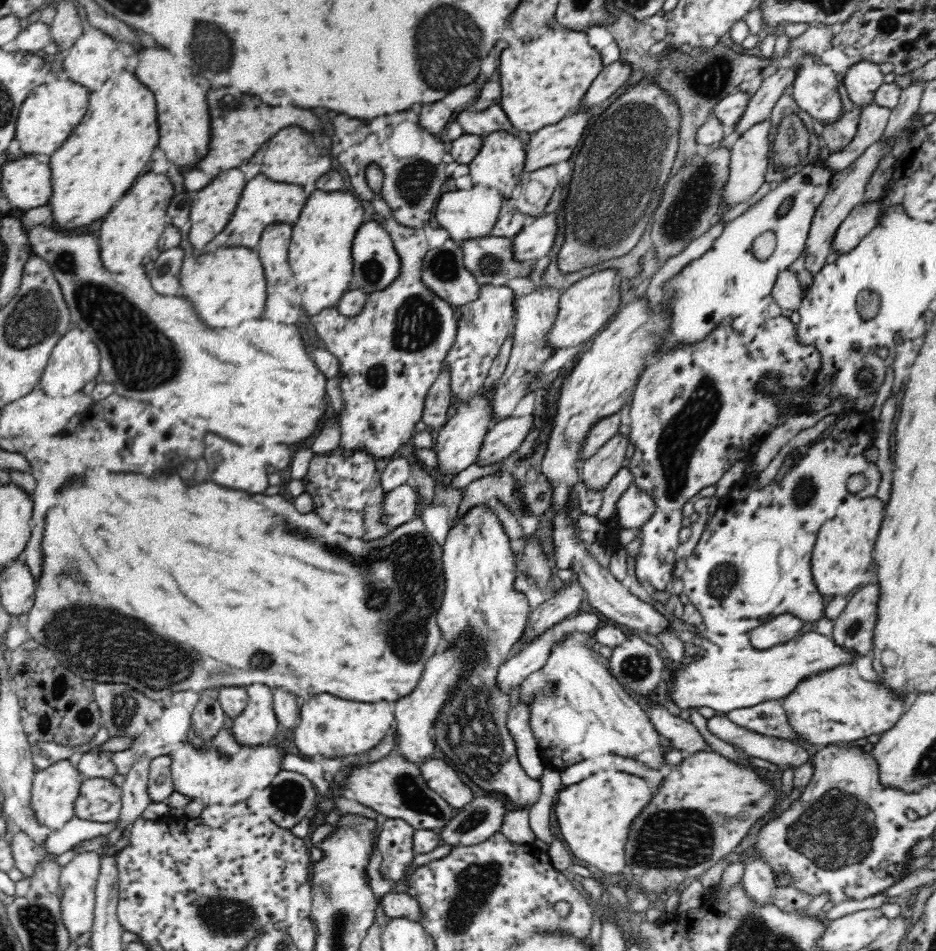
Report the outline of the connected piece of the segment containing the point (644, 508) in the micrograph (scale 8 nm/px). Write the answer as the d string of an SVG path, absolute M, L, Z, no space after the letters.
M636 483L622 493L614 508L614 518L620 528L641 528L642 524L652 516L654 501L648 493L640 491Z

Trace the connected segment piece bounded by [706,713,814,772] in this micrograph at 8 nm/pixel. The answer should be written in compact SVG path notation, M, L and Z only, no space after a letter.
M717 713L707 720L708 730L728 744L731 744L740 753L754 758L762 758L784 772L812 762L814 751L786 739L766 736L747 728L736 725L722 714Z

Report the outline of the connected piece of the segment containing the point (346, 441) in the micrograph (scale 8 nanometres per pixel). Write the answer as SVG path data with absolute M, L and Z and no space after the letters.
M376 198L369 204L376 213L385 214L386 223L381 226L393 241L400 257L400 274L384 290L366 294L364 309L358 315L344 316L337 307L320 311L311 318L317 336L339 362L338 385L343 398L343 408L339 414L341 444L344 451L366 451L375 458L388 458L405 445L416 433L414 424L420 422L424 410L424 398L428 388L434 384L442 371L442 362L452 348L456 336L456 317L453 308L436 293L424 287L420 281L420 266L424 254L430 251L424 228L410 228L392 218L387 202Z

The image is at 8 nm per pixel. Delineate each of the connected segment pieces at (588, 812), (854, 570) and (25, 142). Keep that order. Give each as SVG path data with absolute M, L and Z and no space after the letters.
M624 772L594 774L560 790L553 812L574 861L602 877L622 872L625 869L624 844L630 822L640 814L650 798L652 792L641 777Z
M875 496L853 500L818 530L810 560L810 573L820 595L844 596L860 586L860 580L872 562L872 550L882 524L884 506L884 502Z
M49 79L43 85L34 88L22 103L16 120L14 138L20 144L21 154L26 156L54 154L86 114L90 93L86 87L70 79Z

